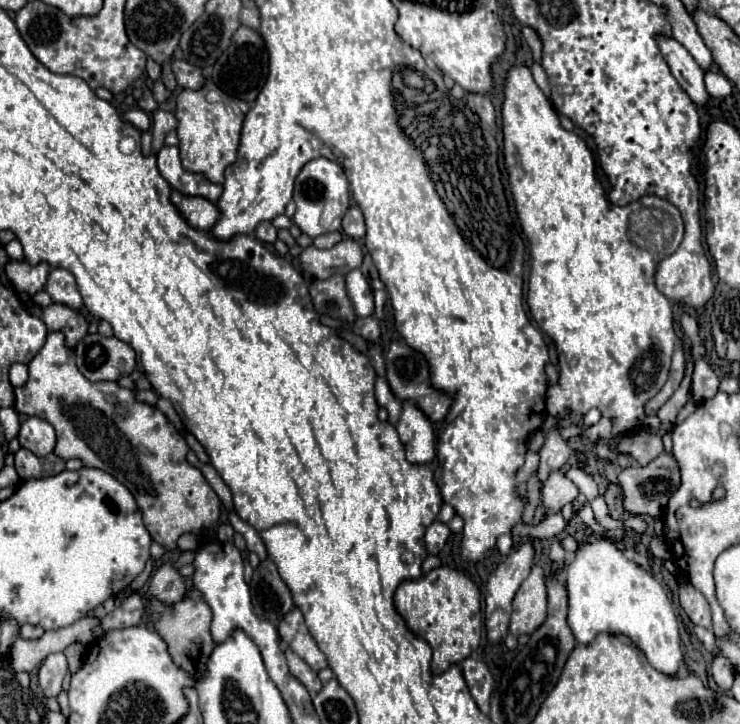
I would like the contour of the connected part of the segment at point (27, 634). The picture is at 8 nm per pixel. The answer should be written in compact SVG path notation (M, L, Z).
M22 624L20 626L20 638L24 640L36 640L44 634L44 630L40 626L32 626L32 624Z

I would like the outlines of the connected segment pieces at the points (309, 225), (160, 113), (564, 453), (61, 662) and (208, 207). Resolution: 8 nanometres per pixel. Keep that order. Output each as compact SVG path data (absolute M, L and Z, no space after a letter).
M314 158L302 166L296 178L296 186L294 186L296 212L292 220L310 238L316 238L326 232L336 232L342 228L342 216L348 210L348 200L350 200L348 180L342 168L328 158Z
M162 108L152 112L152 134L154 134L154 142L152 142L152 152L156 154L162 146L164 146L164 136L174 130L178 126L176 118L172 112L166 112Z
M550 430L546 432L546 442L538 454L540 454L540 466L536 476L544 484L550 472L562 468L568 462L568 458L572 456L572 450L556 430Z
M48 654L38 668L38 684L46 698L58 696L62 690L62 680L66 676L68 662L64 654Z
M172 190L172 202L186 222L198 230L210 230L220 220L220 214L216 214L216 202L208 202L208 198L188 198L188 194Z

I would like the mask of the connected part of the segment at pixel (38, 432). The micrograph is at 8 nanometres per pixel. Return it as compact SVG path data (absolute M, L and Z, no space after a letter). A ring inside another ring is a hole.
M28 418L18 432L18 440L22 448L28 448L36 456L48 456L56 446L54 428L42 418Z

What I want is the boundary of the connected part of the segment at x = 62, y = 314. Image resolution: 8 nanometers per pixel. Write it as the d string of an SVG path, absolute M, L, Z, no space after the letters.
M50 304L48 308L42 308L42 322L48 330L58 330L66 336L66 344L70 348L76 346L78 340L82 340L88 332L88 320L78 310L72 310L64 304Z

